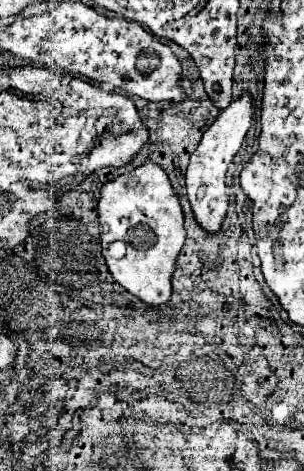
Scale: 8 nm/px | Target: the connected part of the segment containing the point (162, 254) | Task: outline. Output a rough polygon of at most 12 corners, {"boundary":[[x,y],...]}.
{"boundary":[[145,163],[101,189],[113,279],[165,305],[185,243],[167,173]]}

